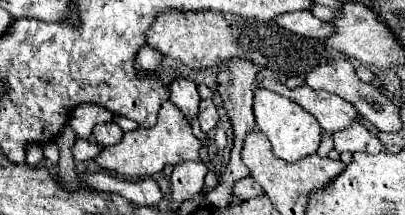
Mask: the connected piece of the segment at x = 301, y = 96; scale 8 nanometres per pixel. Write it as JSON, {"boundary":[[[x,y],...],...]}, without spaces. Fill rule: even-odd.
{"boundary":[[[262,80],[262,82],[258,82],[258,86],[274,90],[278,94],[290,98],[292,102],[300,104],[306,112],[310,112],[320,122],[320,126],[326,132],[338,132],[358,118],[358,112],[350,102],[346,102],[344,98],[340,98],[336,94],[324,92],[324,90],[316,92],[308,86],[298,86],[292,90],[276,80]]]}

